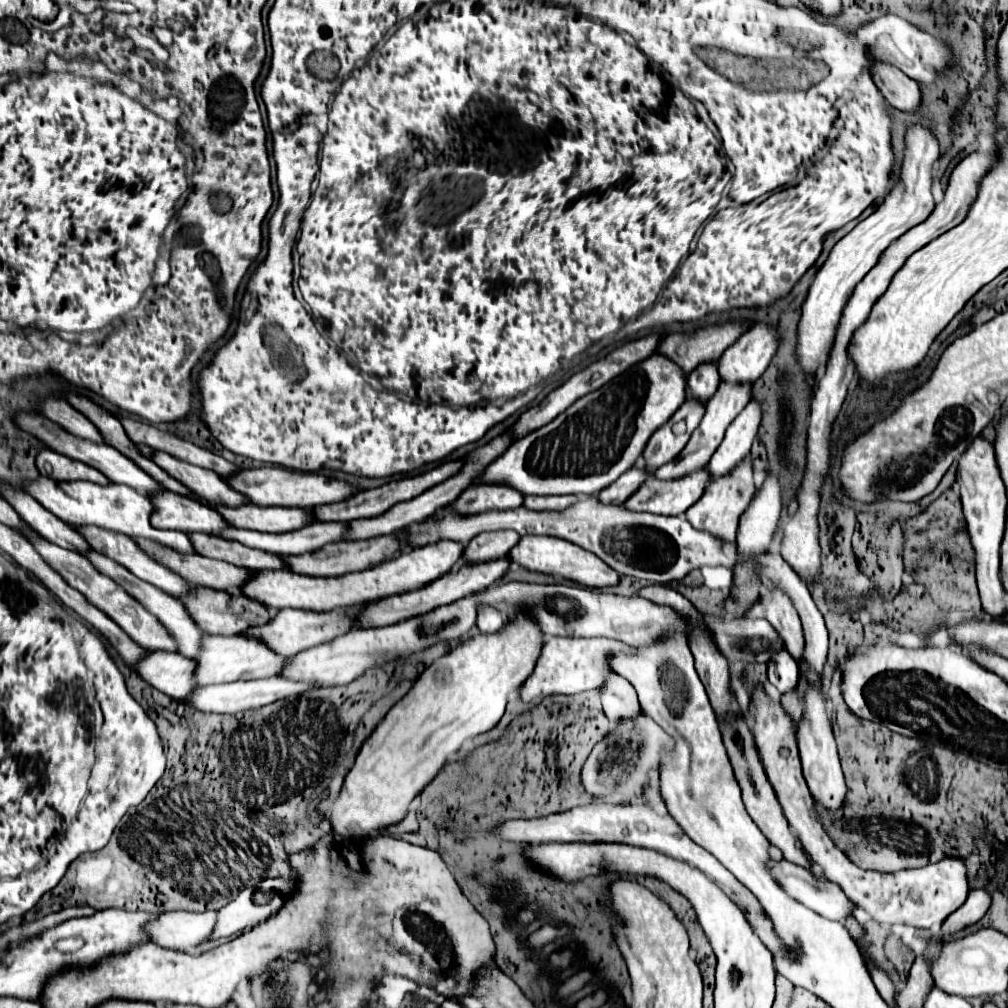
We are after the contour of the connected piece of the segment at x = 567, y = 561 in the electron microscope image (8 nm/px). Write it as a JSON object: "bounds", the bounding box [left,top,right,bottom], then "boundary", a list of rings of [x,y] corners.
{"bounds":[508,535,618,587],"boundary":[[[526,535],[512,547],[512,551],[508,553],[508,559],[528,571],[538,571],[538,573],[546,573],[546,575],[556,573],[564,579],[576,581],[586,587],[608,587],[608,585],[618,583],[618,573],[614,569],[610,569],[610,565],[600,561],[600,557],[596,557],[592,551],[586,551],[580,545],[574,545],[560,537],[556,539],[556,537],[542,537],[542,535]]]}

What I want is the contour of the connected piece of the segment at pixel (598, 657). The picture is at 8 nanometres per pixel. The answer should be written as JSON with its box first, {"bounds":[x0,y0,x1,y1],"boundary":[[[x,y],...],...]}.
{"bounds":[520,637,626,703],"boundary":[[[546,637],[540,657],[536,661],[536,667],[532,675],[522,683],[520,687],[520,701],[532,703],[534,699],[544,699],[550,695],[576,695],[582,691],[598,689],[606,673],[610,671],[610,665],[606,663],[606,657],[616,651],[626,651],[626,645],[614,639],[584,639],[584,637]]]}

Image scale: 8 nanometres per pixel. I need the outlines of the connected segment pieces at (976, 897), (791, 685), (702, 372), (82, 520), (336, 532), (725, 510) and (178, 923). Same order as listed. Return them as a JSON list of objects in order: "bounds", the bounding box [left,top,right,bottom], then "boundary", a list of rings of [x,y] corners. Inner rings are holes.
[{"bounds":[940,889,990,939],"boundary":[[[974,889],[970,891],[966,903],[956,909],[944,923],[942,923],[942,931],[940,931],[940,939],[944,939],[946,935],[952,935],[954,931],[966,927],[966,925],[974,925],[976,921],[980,921],[986,911],[990,907],[990,895],[982,889]]]},{"bounds":[768,651,798,693],"boundary":[[[780,651],[768,661],[768,679],[780,693],[796,689],[796,685],[798,685],[798,663],[790,657],[790,653]]]},{"bounds":[688,363,720,403],"boundary":[[[704,363],[688,375],[688,395],[700,403],[710,401],[710,397],[718,391],[718,385],[720,377],[716,363]]]},{"bounds":[24,477,196,555],"boundary":[[[40,477],[30,485],[24,485],[28,493],[38,499],[42,507],[46,507],[50,513],[60,517],[62,521],[70,525],[96,525],[100,529],[108,529],[114,533],[124,533],[128,537],[144,537],[150,541],[156,541],[176,553],[182,555],[196,555],[196,549],[190,541],[190,537],[182,531],[164,531],[164,529],[154,529],[150,525],[150,517],[154,513],[154,505],[150,497],[140,495],[138,491],[126,487],[126,485],[96,485],[90,481],[70,481],[70,483],[58,483],[48,477]]]},{"bounds":[222,521,348,555],"boundary":[[[318,521],[298,531],[288,531],[288,533],[260,533],[260,531],[230,527],[222,531],[222,537],[240,541],[246,547],[264,549],[268,553],[304,555],[304,553],[314,553],[328,543],[342,541],[346,533],[348,533],[348,523]]]},{"bounds":[686,459,754,541],"boundary":[[[744,459],[732,473],[726,477],[720,477],[718,481],[710,481],[704,489],[704,495],[686,511],[686,519],[690,525],[698,531],[706,531],[710,535],[716,535],[720,541],[734,541],[738,519],[748,507],[750,499],[754,495],[754,479],[752,479],[752,467],[750,461]]]},{"bounds":[148,911,218,951],"boundary":[[[168,911],[162,913],[154,921],[154,925],[150,923],[148,933],[152,941],[162,947],[176,951],[190,951],[212,937],[216,915],[218,911],[204,911],[204,913]]]}]

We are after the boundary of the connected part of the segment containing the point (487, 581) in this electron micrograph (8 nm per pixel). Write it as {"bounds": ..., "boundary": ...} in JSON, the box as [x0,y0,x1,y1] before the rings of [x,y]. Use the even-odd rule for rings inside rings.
{"bounds":[360,559,510,627],"boundary":[[[498,559],[498,561],[484,563],[484,565],[464,565],[458,571],[446,573],[444,577],[436,579],[434,583],[430,583],[430,585],[426,585],[422,589],[416,589],[416,591],[410,591],[410,593],[404,593],[404,595],[392,595],[392,597],[380,599],[378,603],[368,605],[366,611],[360,617],[360,623],[362,623],[362,627],[384,627],[384,625],[394,625],[398,621],[428,613],[430,609],[436,609],[440,605],[458,601],[460,597],[466,597],[466,595],[472,595],[472,593],[478,593],[478,591],[486,589],[486,587],[490,587],[496,579],[500,579],[506,573],[508,565],[510,565],[508,559]]]}

